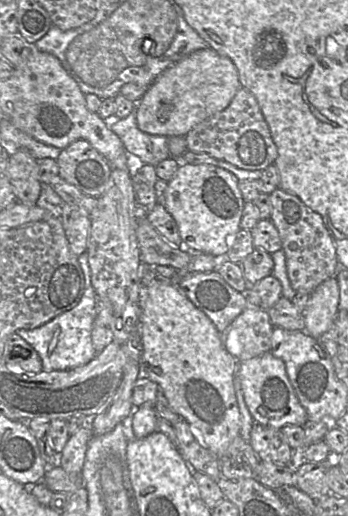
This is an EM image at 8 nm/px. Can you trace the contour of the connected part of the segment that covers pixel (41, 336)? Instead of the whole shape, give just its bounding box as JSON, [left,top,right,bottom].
[16,253,98,371]

